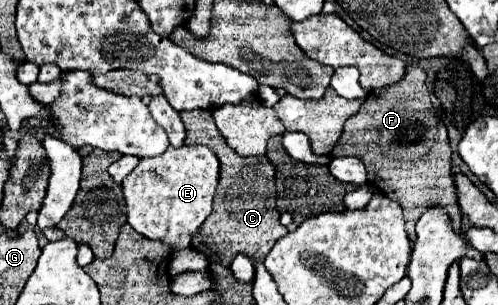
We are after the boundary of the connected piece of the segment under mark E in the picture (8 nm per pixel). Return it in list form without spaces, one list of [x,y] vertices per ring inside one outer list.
[[[205,145],[167,147],[159,157],[141,159],[123,181],[127,223],[147,239],[159,239],[173,251],[189,247],[191,235],[211,215],[213,195],[219,181],[219,161]]]

